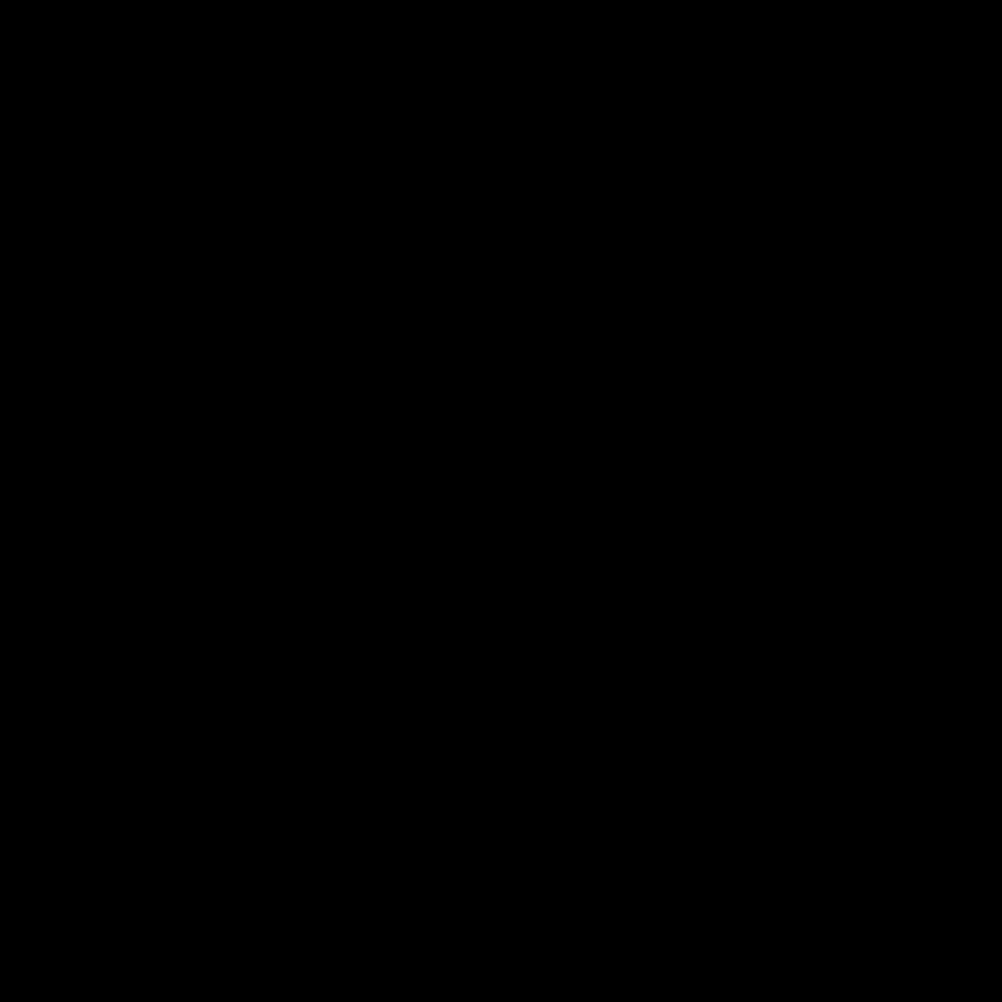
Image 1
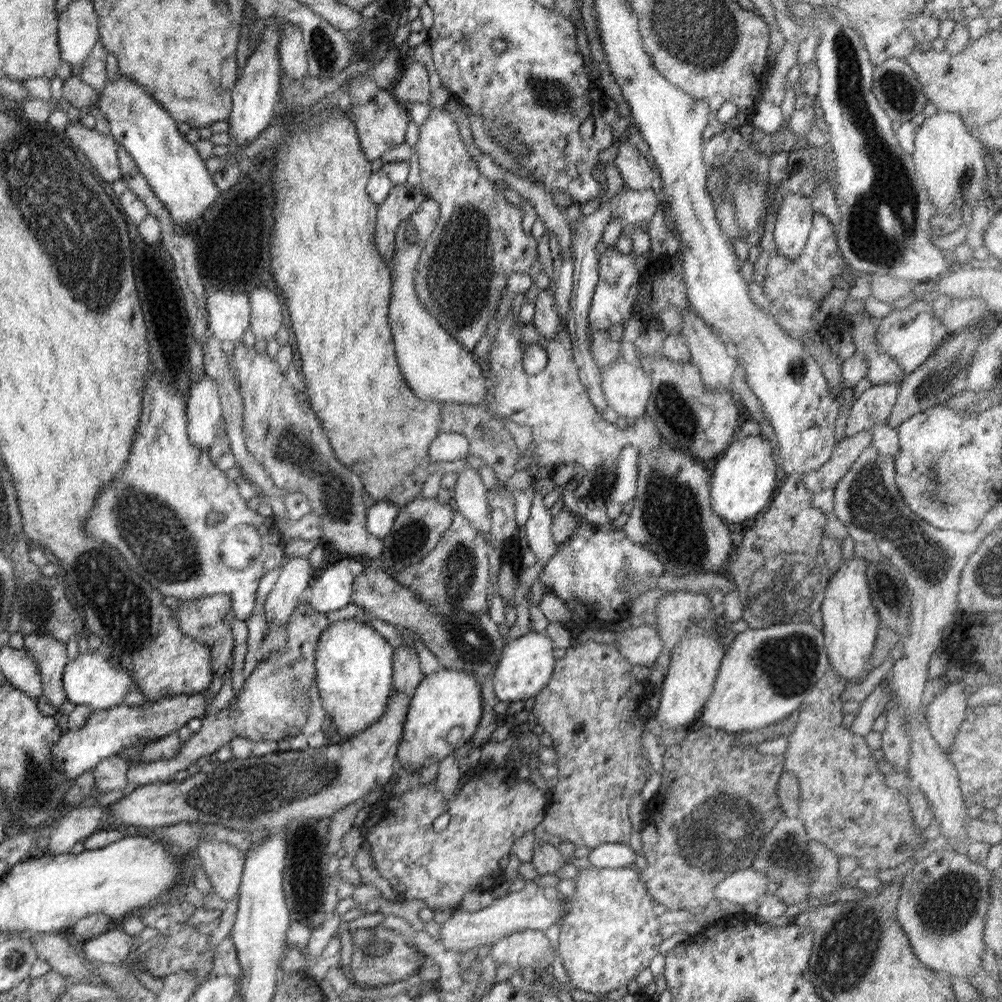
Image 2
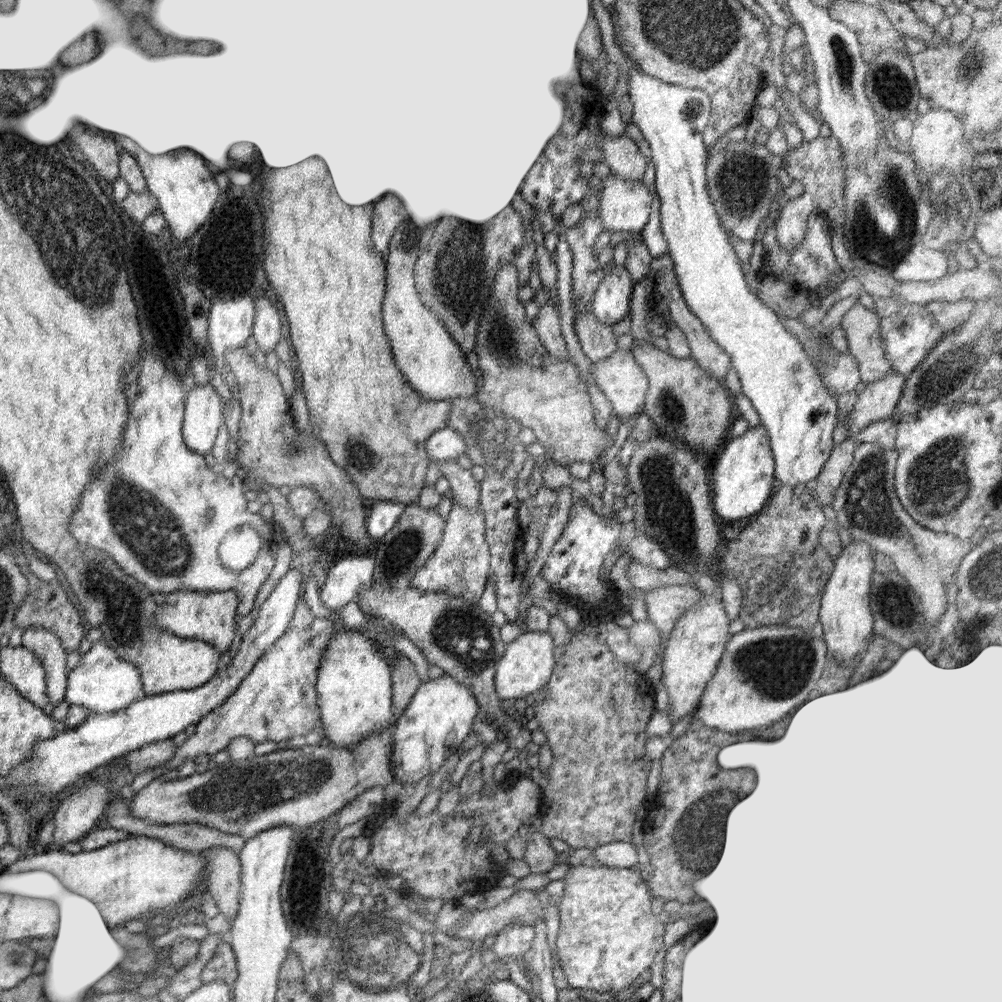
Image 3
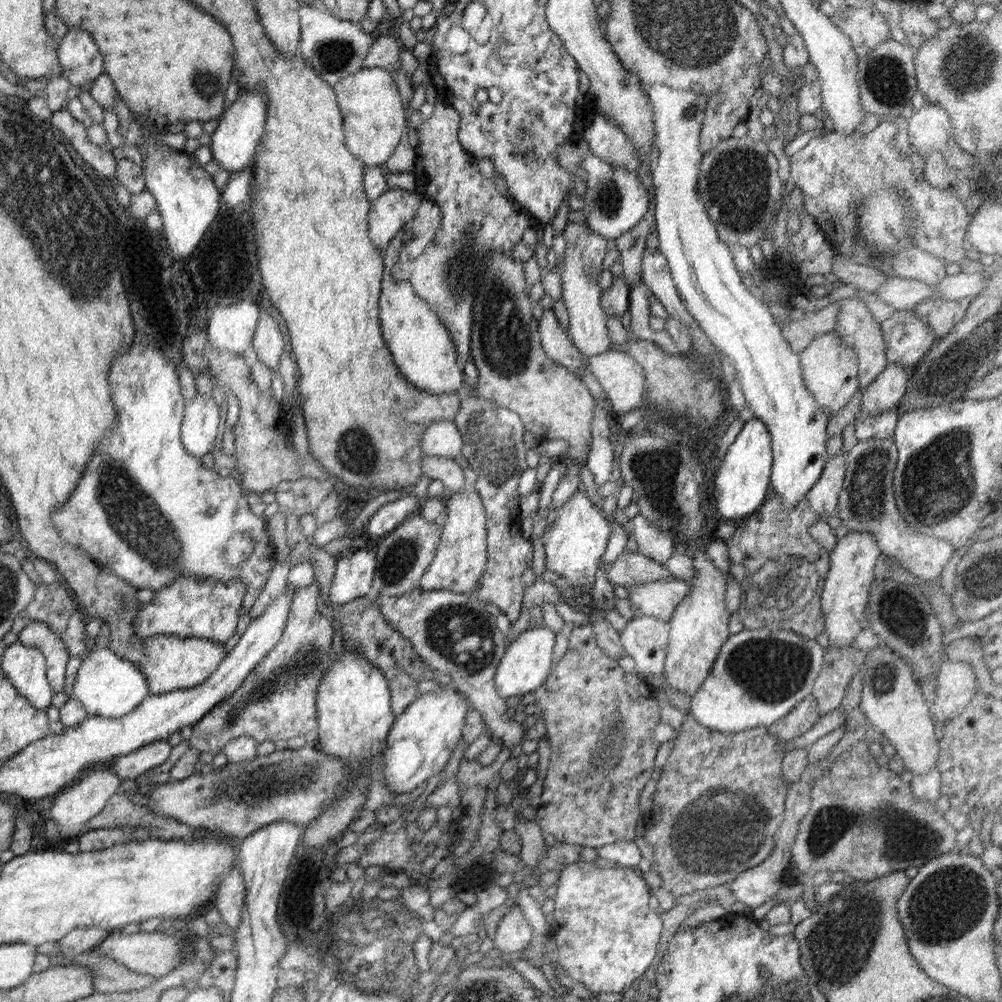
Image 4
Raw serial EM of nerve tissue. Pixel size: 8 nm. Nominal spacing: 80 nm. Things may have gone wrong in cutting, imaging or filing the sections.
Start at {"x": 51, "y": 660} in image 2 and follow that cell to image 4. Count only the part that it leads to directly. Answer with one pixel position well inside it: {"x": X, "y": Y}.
{"x": 36, "y": 634}

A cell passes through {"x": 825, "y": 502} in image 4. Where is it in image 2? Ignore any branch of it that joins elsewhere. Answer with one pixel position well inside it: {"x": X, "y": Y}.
{"x": 846, "y": 452}

